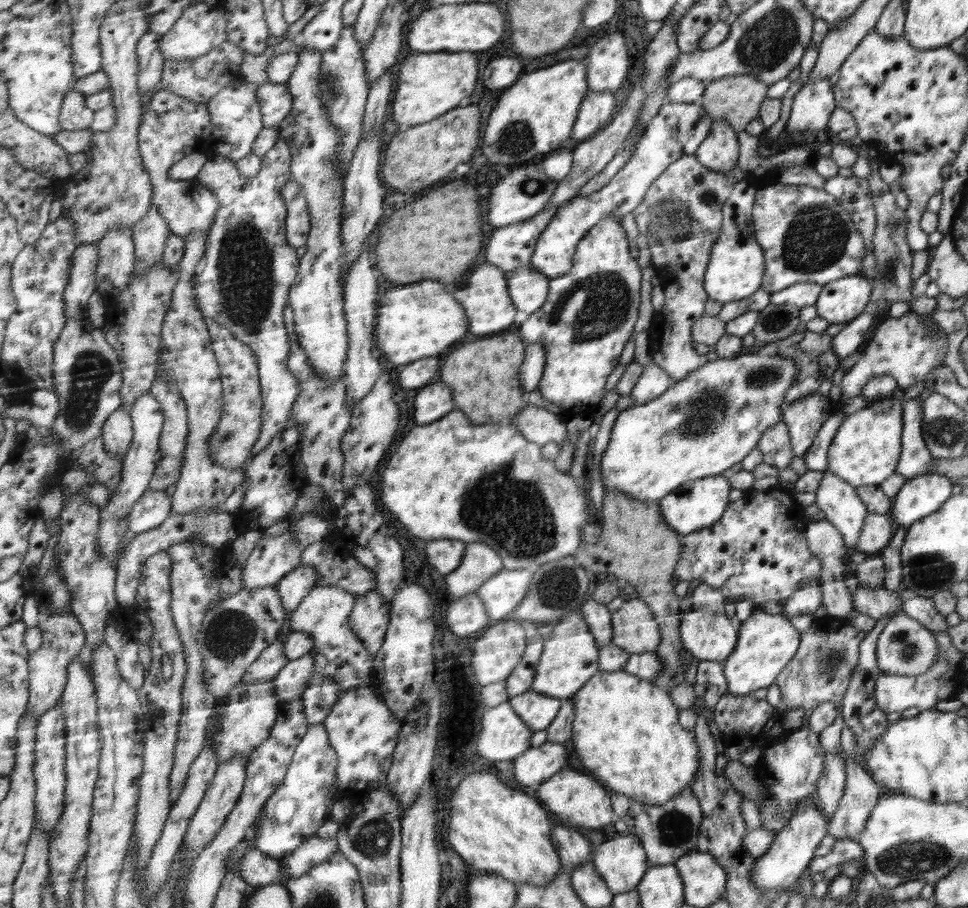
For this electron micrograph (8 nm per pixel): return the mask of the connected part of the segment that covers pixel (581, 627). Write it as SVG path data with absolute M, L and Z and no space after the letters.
M580 612L568 615L549 629L529 690L564 700L582 689L600 670L600 644Z

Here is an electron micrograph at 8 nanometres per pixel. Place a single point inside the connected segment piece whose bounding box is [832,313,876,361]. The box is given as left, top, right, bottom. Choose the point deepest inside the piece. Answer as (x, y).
(851, 337)

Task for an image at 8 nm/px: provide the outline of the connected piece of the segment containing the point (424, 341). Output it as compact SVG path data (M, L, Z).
M430 280L386 292L380 300L380 310L377 310L375 329L382 354L395 368L400 368L418 358L436 356L458 344L468 334L468 316L440 282Z

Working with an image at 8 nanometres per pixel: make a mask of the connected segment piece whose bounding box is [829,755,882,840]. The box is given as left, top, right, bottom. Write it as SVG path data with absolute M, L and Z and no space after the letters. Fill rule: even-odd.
M846 756L844 766L845 789L829 822L829 832L836 840L856 838L864 830L882 793L878 783L854 756Z

